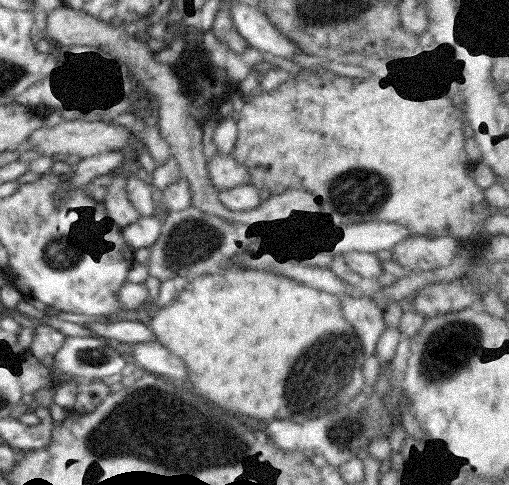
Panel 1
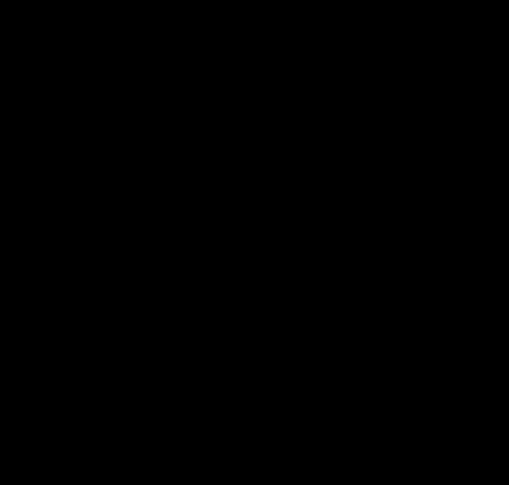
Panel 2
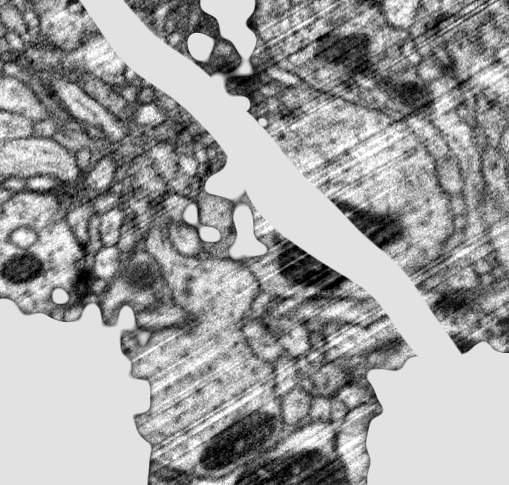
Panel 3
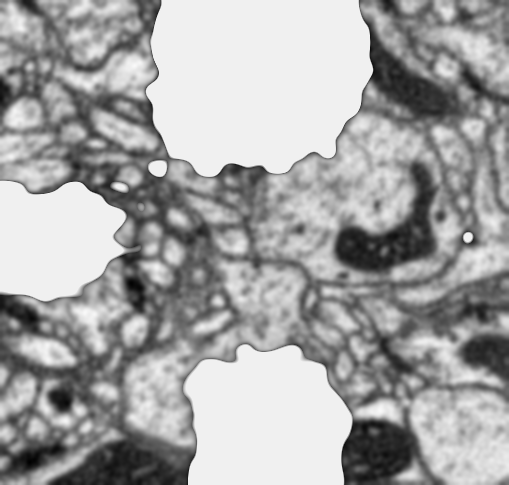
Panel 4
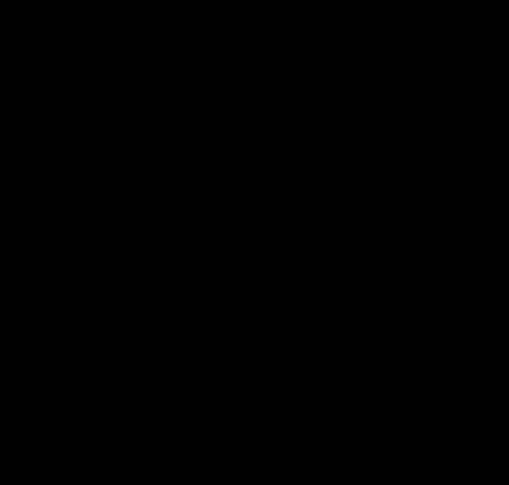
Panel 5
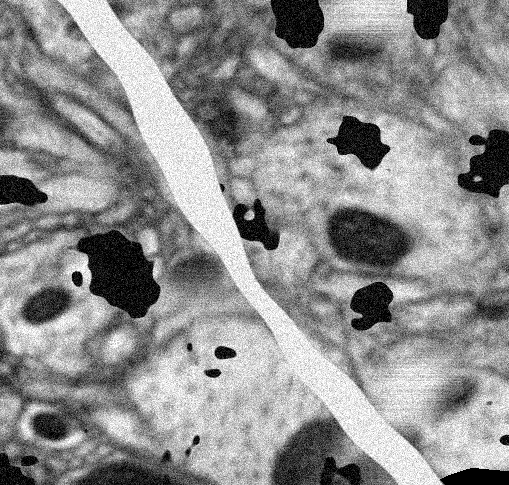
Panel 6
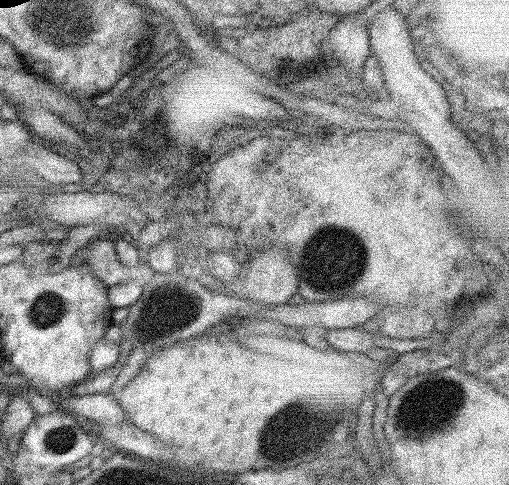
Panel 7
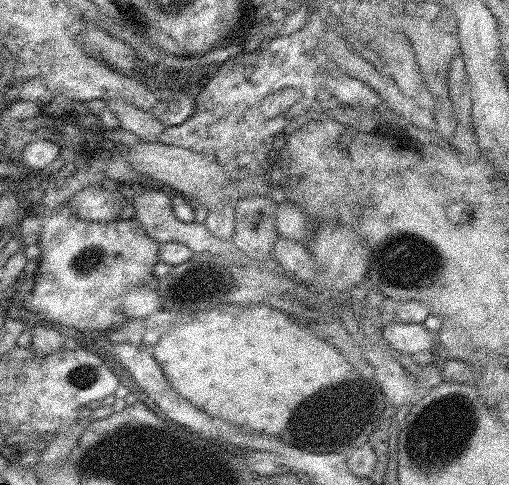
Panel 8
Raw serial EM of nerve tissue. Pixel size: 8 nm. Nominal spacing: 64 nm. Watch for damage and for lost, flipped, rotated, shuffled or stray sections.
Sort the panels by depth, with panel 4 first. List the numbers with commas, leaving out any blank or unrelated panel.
4, 3, 6, 1, 7, 8

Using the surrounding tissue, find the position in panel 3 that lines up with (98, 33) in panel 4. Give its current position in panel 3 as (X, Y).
(70, 13)

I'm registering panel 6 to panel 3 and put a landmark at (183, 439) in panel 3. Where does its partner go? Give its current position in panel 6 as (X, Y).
(254, 466)

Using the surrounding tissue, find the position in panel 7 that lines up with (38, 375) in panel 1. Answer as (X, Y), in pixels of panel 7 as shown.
(3, 467)

